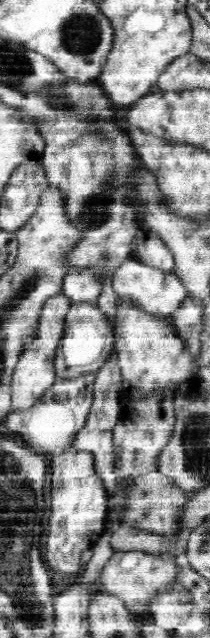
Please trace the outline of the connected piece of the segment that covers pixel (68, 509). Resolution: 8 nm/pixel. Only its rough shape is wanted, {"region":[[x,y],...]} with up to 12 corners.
{"region":[[91,450],[53,453],[45,557],[73,574],[105,533],[108,486]]}

